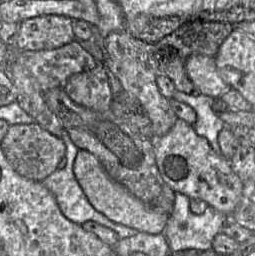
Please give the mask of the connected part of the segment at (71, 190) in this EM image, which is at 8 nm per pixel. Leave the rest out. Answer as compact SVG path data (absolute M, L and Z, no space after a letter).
M67 132L62 135L61 140L65 145L66 165L62 169L57 169L41 183L54 195L63 216L80 226L87 221L96 222L114 231L120 239L137 234L136 229L113 223L90 205L73 172L79 149L73 144Z

